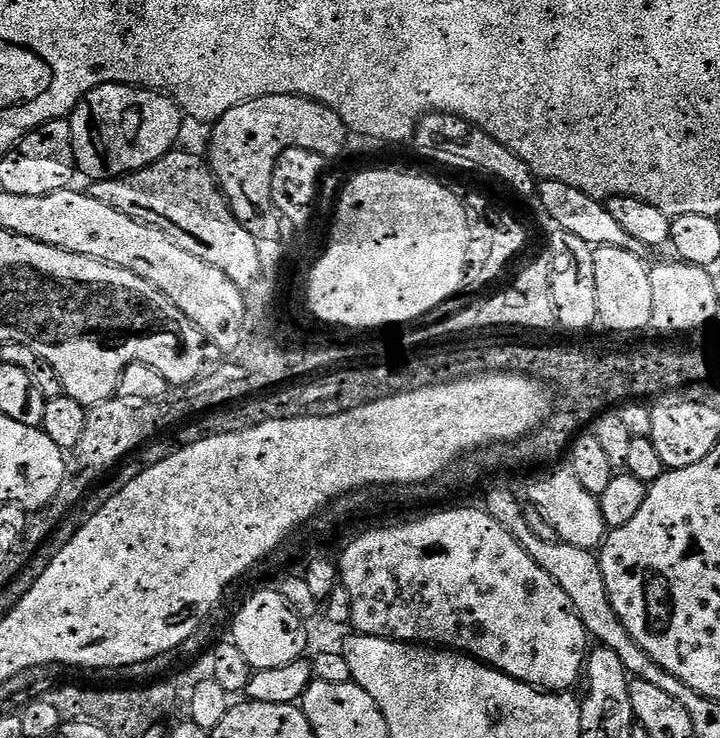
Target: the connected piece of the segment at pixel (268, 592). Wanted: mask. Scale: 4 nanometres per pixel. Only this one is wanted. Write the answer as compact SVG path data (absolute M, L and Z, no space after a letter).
M275 587L256 592L240 608L232 624L231 643L242 650L246 662L255 671L274 670L278 666L290 666L290 662L301 659L308 648L308 632L305 621L286 602L286 598Z

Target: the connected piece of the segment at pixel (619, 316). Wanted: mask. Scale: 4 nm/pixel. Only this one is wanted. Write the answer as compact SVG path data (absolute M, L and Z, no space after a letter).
M598 248L594 251L594 286L598 293L597 321L612 332L640 332L652 323L654 297L650 287L650 264L643 260L640 252L621 248Z

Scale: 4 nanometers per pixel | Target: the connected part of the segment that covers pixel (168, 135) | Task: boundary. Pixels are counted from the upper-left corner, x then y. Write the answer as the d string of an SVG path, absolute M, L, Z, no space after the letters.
M103 84L93 90L86 97L86 108L88 104L88 144L81 143L78 148L78 164L81 169L84 168L92 175L92 178L115 178L118 176L128 176L132 172L142 170L146 166L150 166L154 162L158 162L164 157L167 152L173 151L177 147L176 139L180 136L180 131L184 128L184 120L186 121L185 113L182 111L179 104L171 95L165 94L160 90L151 88L142 88L135 84Z

